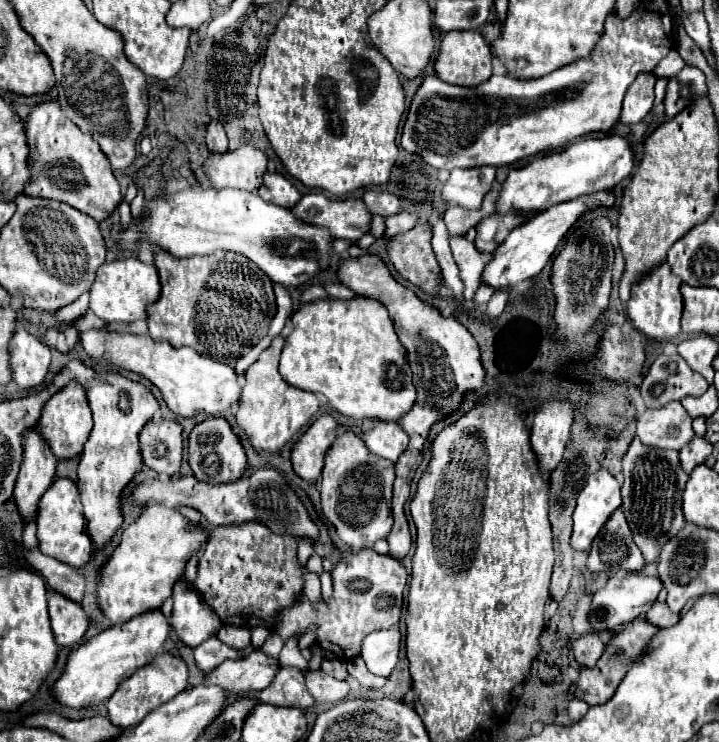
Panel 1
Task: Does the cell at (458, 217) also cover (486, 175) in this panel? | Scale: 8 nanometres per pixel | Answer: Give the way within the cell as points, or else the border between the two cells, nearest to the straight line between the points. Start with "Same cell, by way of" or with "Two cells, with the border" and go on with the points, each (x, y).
Two cells, with the border (445, 206), (461, 207), (469, 210), (477, 209), (479, 206), (481, 206), (484, 197), (492, 189)

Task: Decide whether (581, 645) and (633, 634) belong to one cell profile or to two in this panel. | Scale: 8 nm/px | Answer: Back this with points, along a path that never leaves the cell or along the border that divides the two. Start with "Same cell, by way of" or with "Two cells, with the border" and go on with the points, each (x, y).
Two cells, with the border (580, 667), (586, 666), (587, 668), (594, 668), (597, 665), (597, 662), (601, 659), (601, 656), (603, 655), (603, 652), (605, 651), (606, 647)

